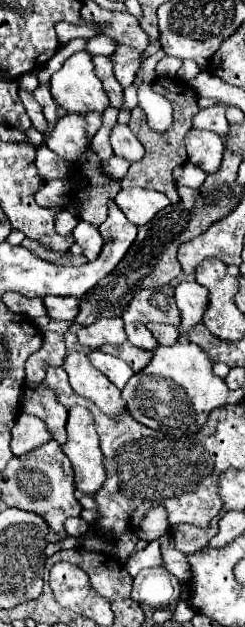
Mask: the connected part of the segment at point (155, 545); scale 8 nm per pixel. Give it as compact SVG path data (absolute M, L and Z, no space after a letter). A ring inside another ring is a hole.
M151 541L143 551L133 553L127 559L125 567L127 567L127 571L129 571L131 577L135 577L145 567L163 567L163 563L161 563L161 551L159 551L159 541Z

